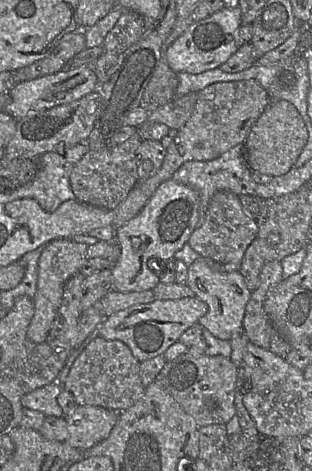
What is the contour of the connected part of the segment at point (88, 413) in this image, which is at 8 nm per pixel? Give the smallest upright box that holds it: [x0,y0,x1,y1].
[63,406,119,449]

